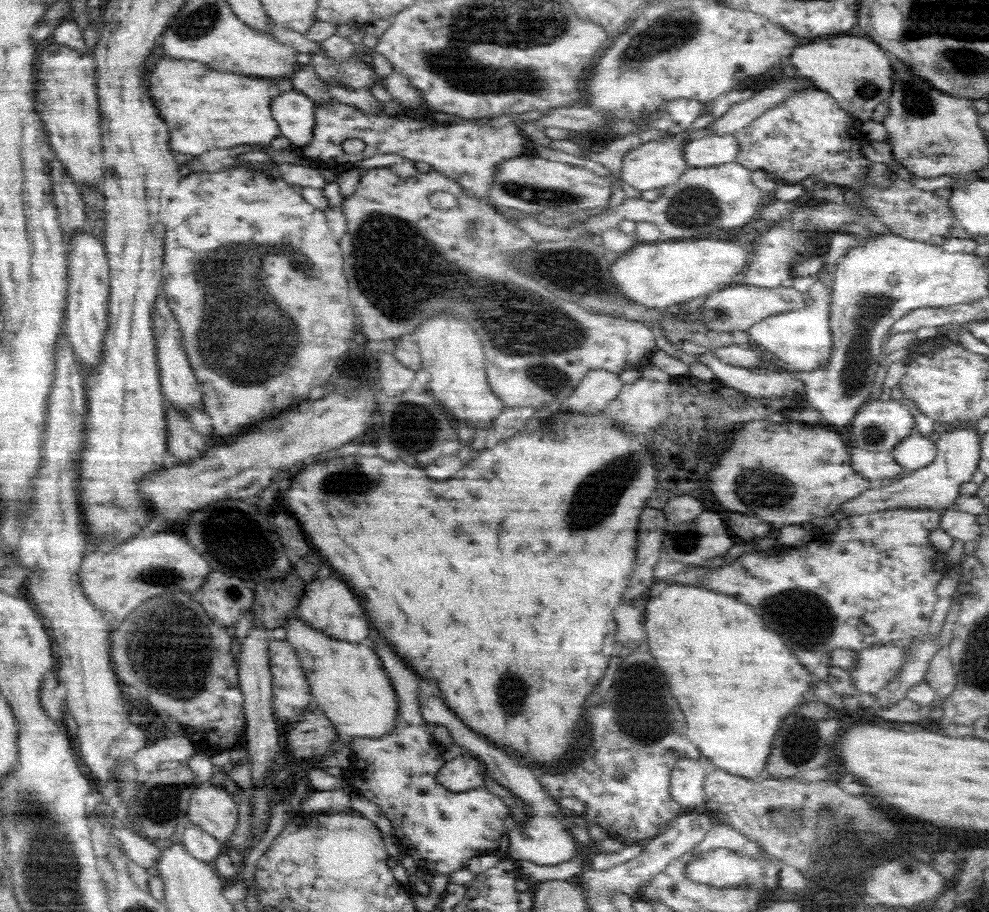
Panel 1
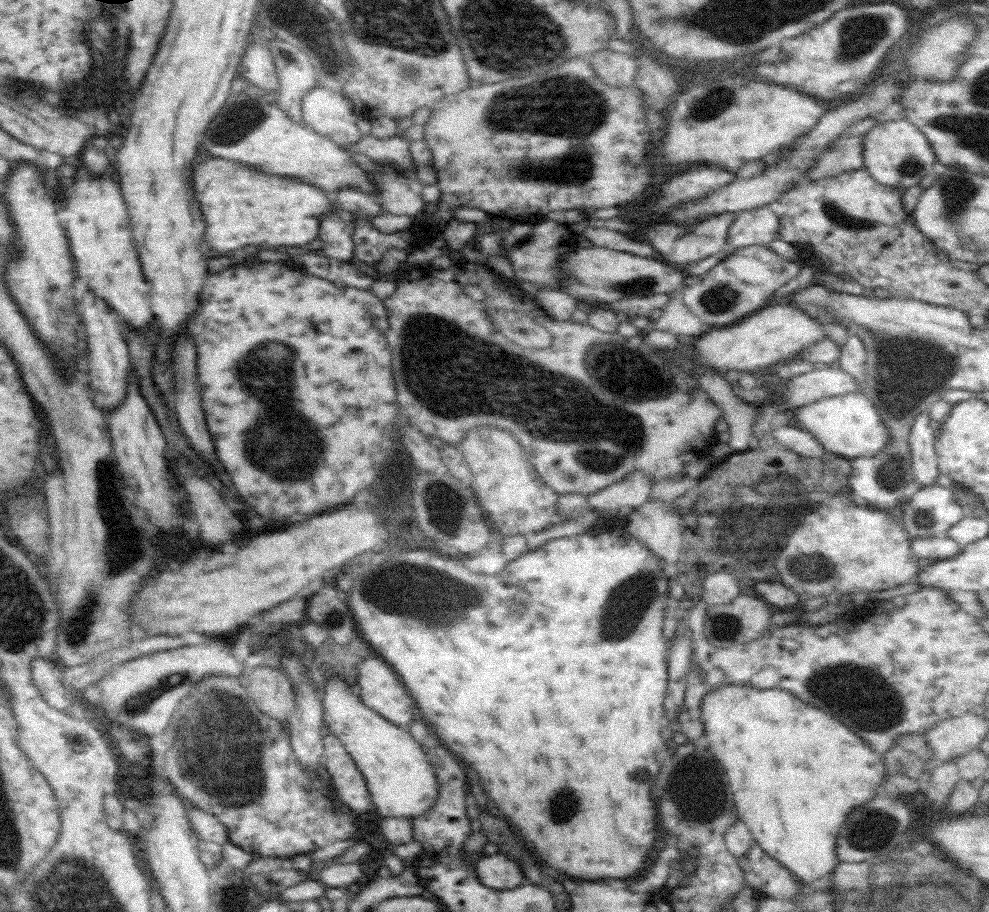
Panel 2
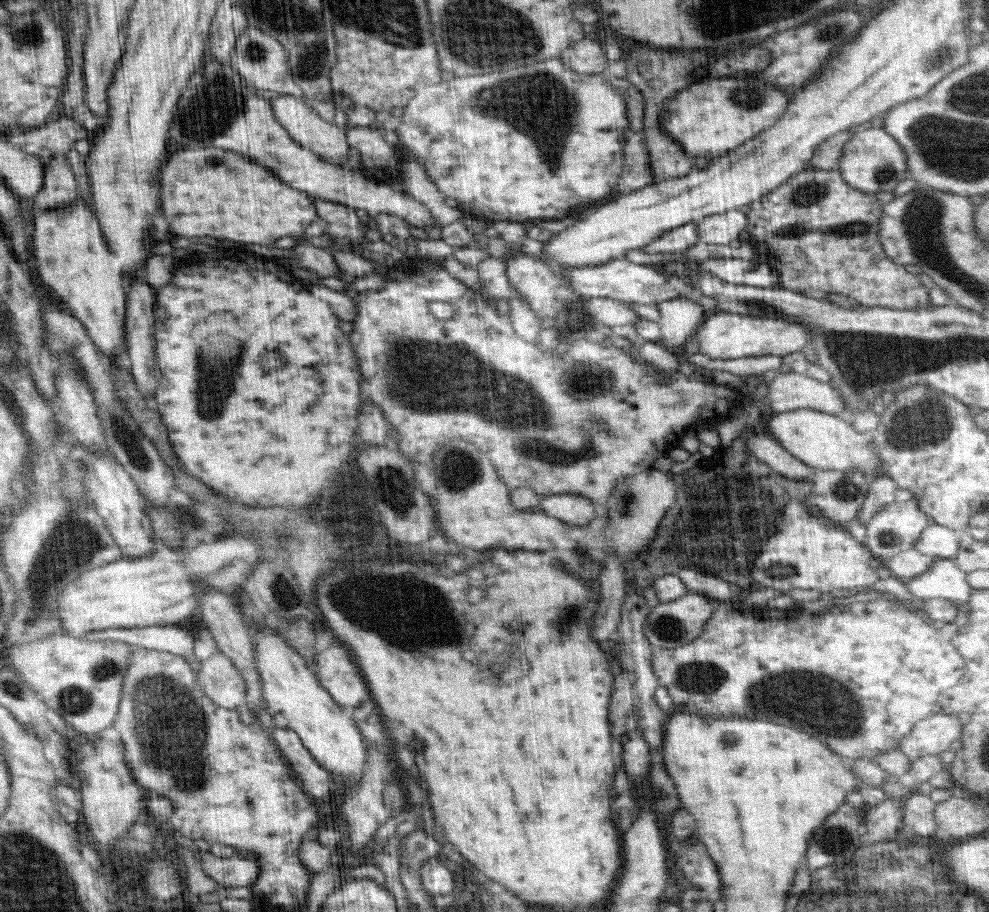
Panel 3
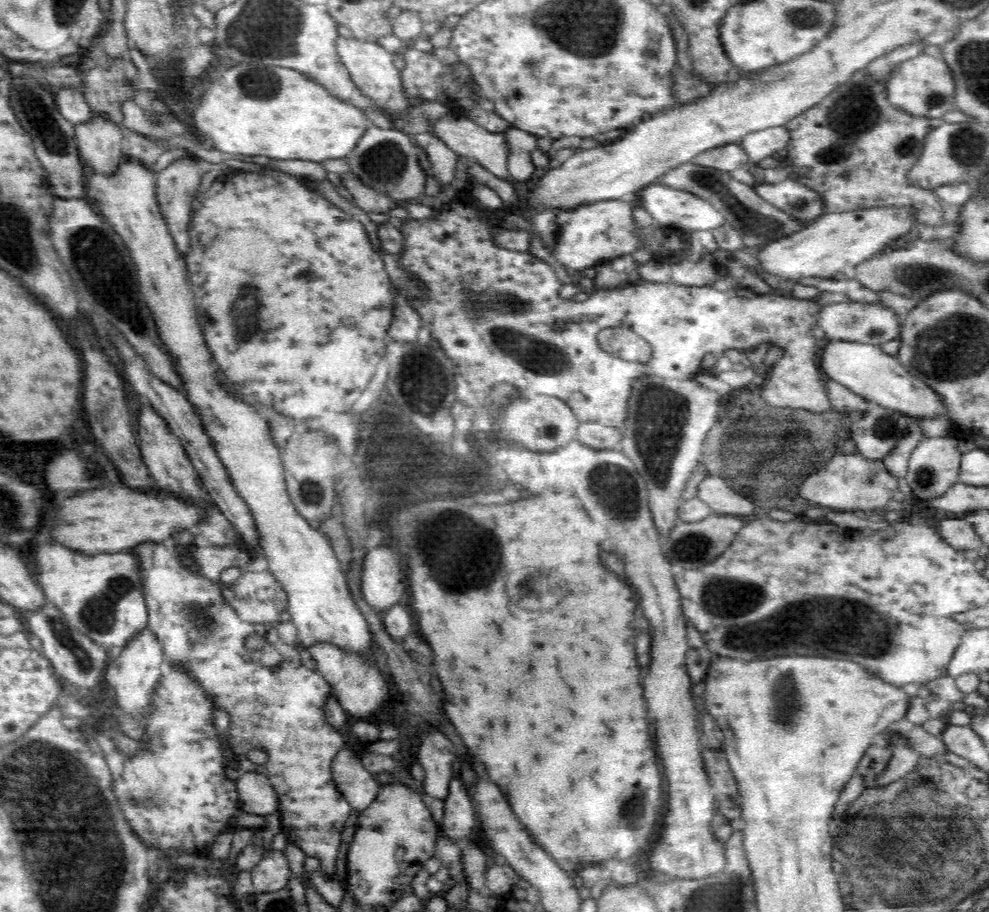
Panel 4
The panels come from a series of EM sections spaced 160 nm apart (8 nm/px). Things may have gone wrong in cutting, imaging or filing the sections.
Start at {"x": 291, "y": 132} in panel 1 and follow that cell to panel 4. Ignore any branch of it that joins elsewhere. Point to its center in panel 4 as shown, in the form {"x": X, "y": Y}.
{"x": 371, "y": 201}

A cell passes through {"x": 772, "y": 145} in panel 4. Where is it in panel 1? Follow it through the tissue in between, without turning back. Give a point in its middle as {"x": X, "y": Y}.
{"x": 714, "y": 150}

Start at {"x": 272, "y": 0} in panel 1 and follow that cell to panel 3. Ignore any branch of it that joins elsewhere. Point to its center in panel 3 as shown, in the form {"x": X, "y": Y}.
{"x": 304, "y": 124}

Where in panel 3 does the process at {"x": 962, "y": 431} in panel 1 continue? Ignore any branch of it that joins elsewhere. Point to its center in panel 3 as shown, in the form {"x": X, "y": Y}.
{"x": 943, "y": 579}

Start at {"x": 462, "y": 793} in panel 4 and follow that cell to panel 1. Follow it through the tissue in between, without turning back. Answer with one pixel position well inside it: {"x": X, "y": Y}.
{"x": 465, "y": 774}

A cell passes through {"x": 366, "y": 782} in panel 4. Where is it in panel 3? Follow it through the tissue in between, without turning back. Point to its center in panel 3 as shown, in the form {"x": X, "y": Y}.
{"x": 317, "y": 858}

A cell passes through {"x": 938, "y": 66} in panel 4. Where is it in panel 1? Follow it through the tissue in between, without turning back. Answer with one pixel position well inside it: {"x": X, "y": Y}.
{"x": 855, "y": 71}

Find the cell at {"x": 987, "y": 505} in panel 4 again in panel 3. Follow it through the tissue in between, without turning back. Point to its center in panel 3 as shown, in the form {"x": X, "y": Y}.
{"x": 910, "y": 564}

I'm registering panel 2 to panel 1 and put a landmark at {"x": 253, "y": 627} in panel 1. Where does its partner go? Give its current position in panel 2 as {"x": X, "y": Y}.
{"x": 306, "y": 727}

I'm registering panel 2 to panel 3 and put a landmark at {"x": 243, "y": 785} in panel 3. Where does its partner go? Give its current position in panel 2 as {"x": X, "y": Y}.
{"x": 291, "y": 791}

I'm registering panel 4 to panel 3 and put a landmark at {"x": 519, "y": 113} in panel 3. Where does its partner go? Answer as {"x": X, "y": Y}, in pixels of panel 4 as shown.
{"x": 558, "y": 34}

